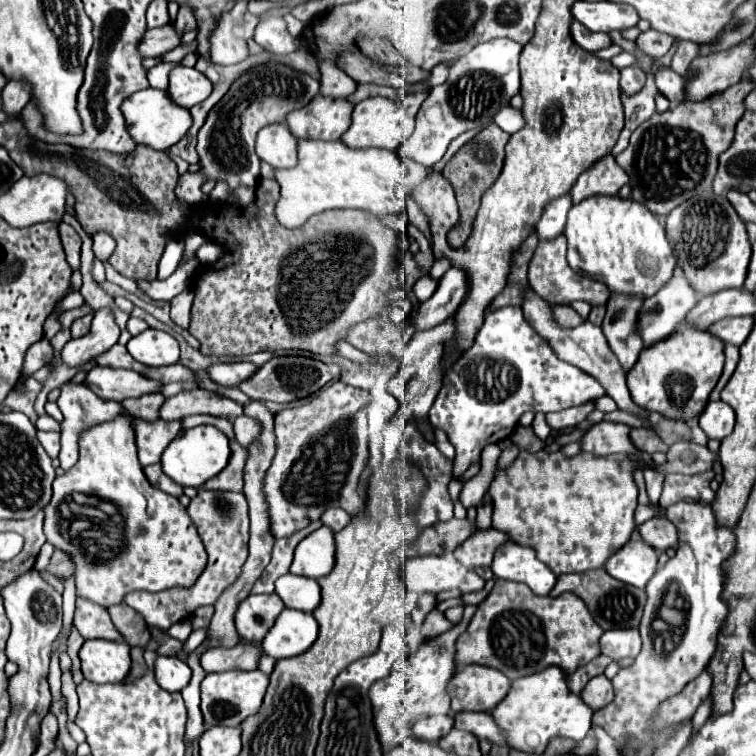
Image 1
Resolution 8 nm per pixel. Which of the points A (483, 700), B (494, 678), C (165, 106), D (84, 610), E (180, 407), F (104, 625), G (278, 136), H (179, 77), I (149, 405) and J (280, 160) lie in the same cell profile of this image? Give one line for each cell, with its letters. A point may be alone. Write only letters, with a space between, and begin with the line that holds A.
A B
C
D F
E
G J
H
I

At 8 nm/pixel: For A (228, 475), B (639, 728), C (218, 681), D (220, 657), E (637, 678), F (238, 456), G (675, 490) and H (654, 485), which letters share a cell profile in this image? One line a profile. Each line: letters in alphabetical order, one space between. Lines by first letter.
A F
B E
C
D
G
H

